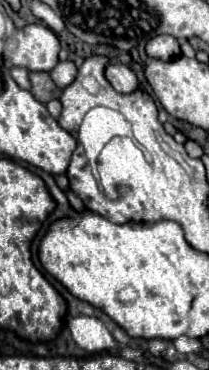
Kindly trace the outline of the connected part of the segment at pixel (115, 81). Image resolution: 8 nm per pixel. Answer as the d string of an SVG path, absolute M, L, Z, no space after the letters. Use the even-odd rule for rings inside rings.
M120 63L108 65L104 73L106 73L108 83L120 93L130 93L138 87L138 79L136 79L134 71L130 71L126 65L120 65Z

